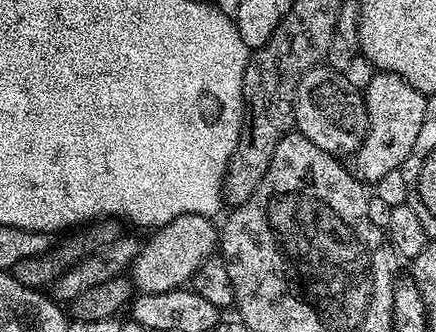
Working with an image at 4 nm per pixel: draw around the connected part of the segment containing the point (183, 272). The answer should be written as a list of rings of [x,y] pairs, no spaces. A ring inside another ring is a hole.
[[[180,215],[171,223],[156,229],[149,237],[147,243],[145,241],[139,248],[130,268],[135,290],[146,294],[168,292],[189,284],[207,258],[215,254],[220,241],[217,224],[202,215]]]

